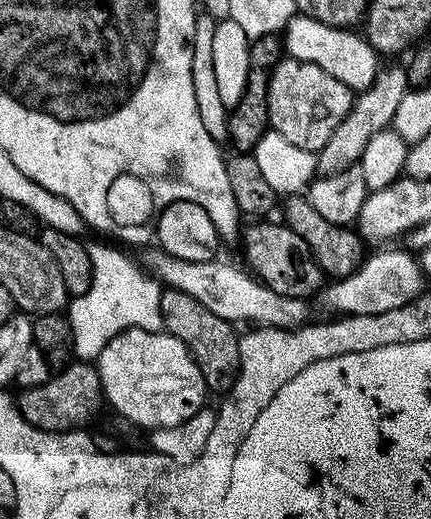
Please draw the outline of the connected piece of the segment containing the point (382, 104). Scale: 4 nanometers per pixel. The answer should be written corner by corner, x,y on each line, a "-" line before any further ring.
400,66
390,67
381,72
368,90
357,96
354,108
340,124
330,139
316,155
316,167
323,176
329,177
353,168
362,158
366,146
377,131
385,131
393,124
394,114
408,90
407,72

